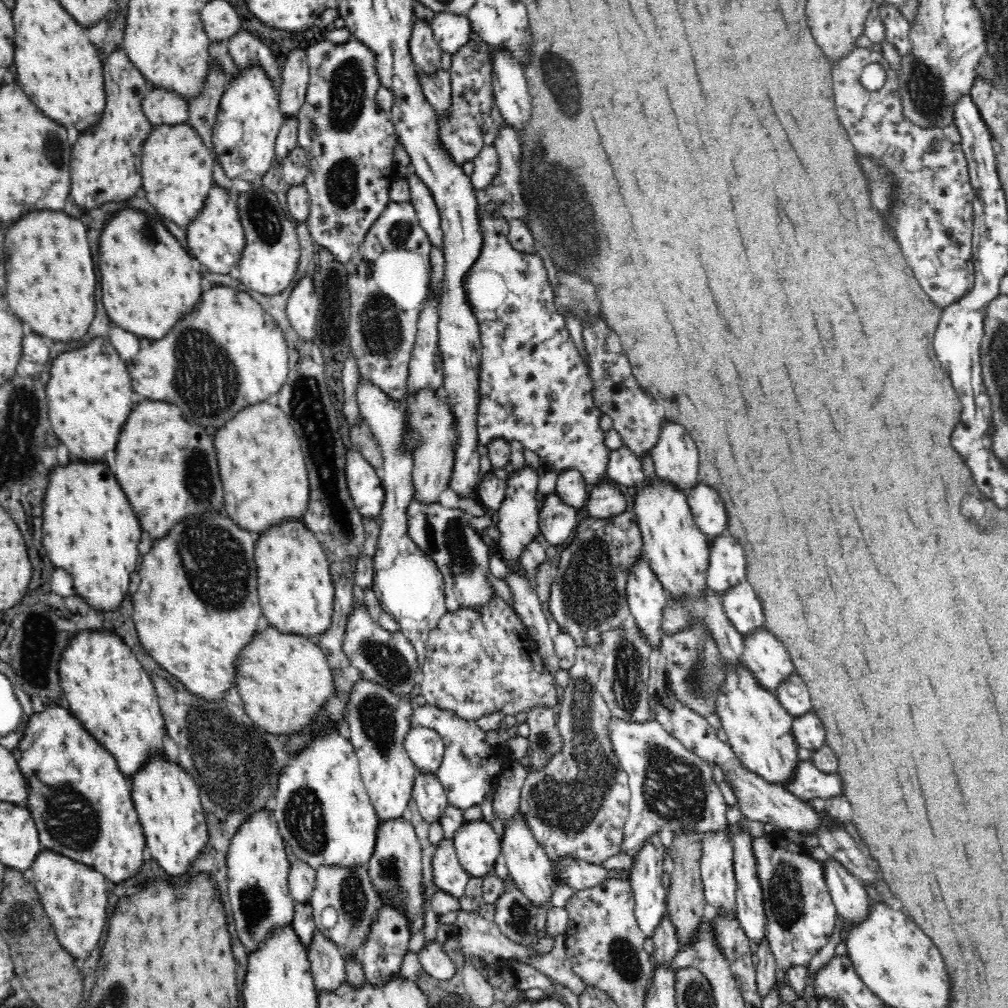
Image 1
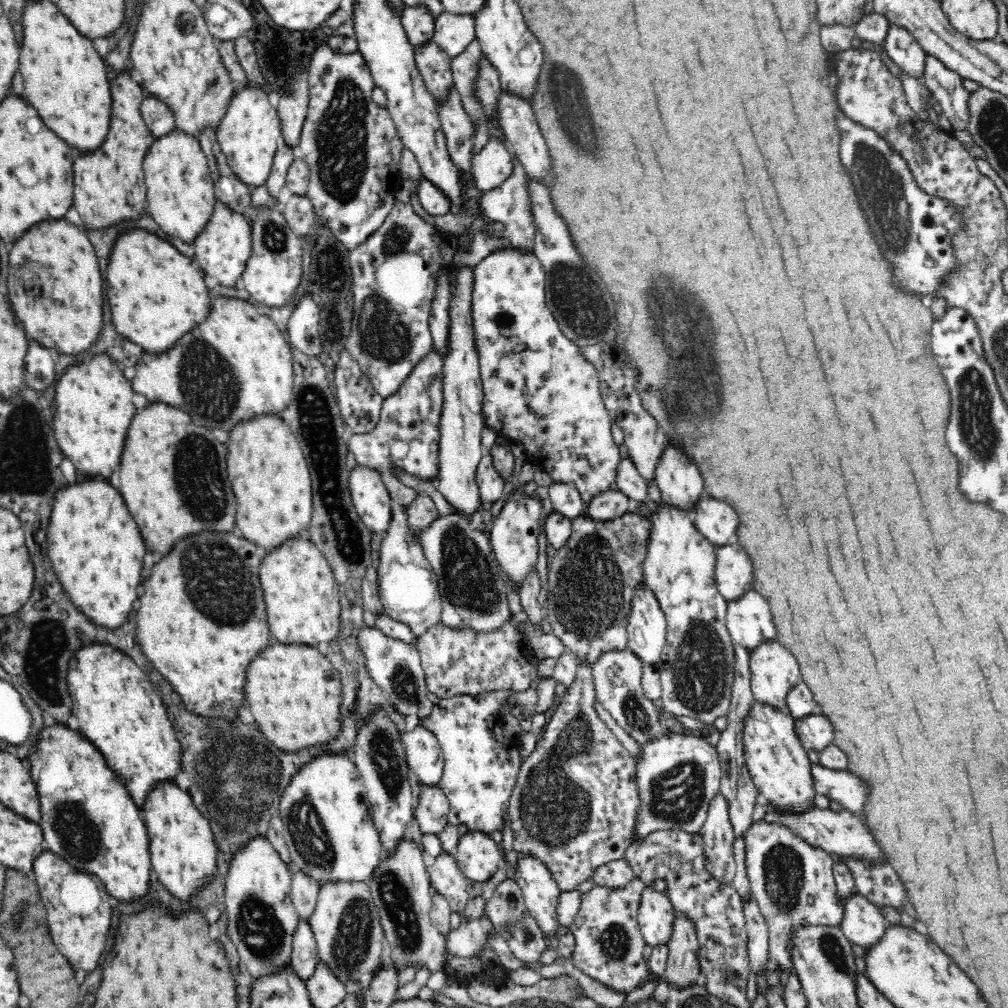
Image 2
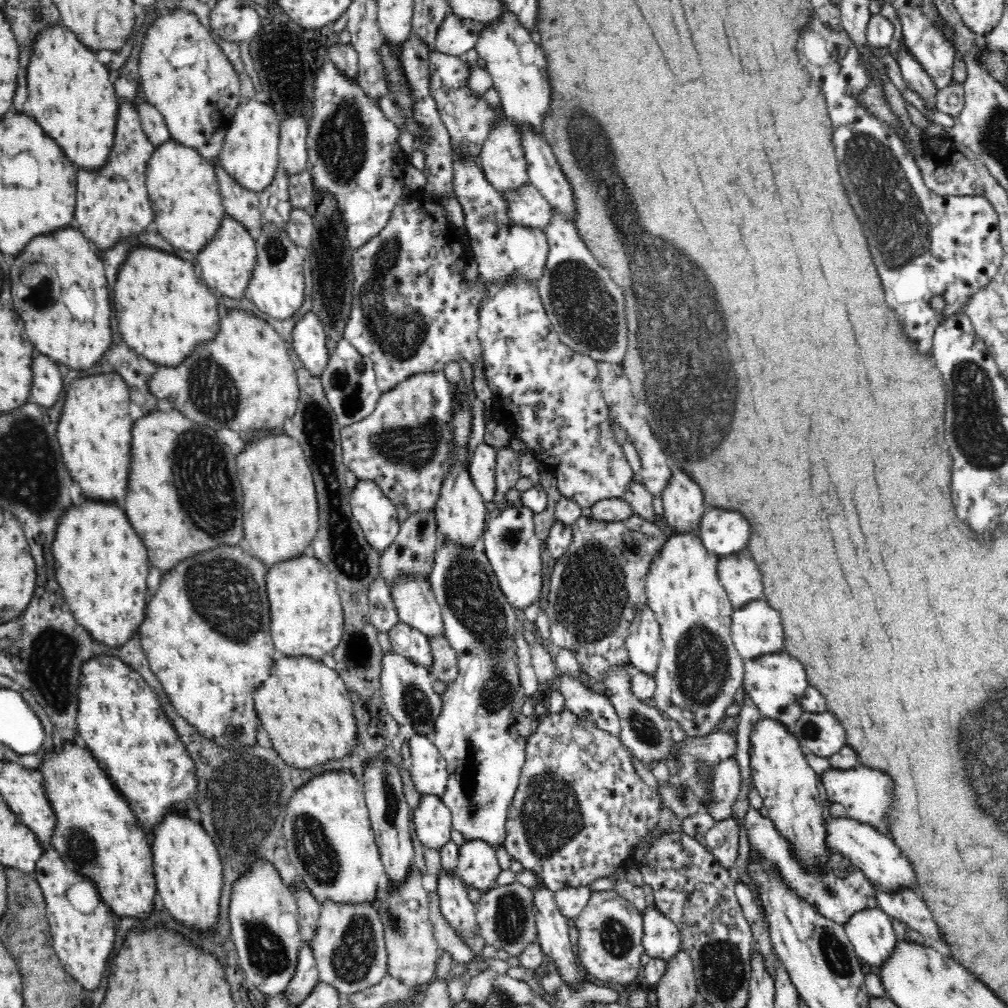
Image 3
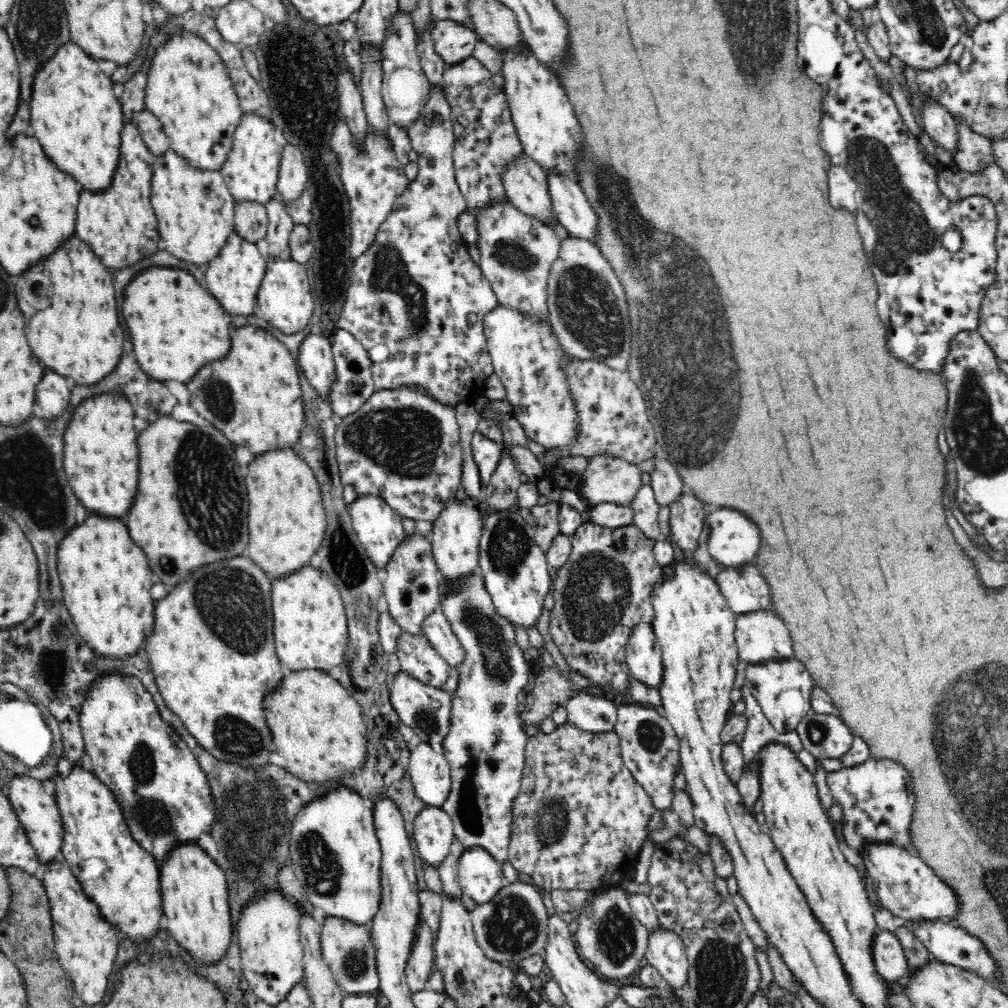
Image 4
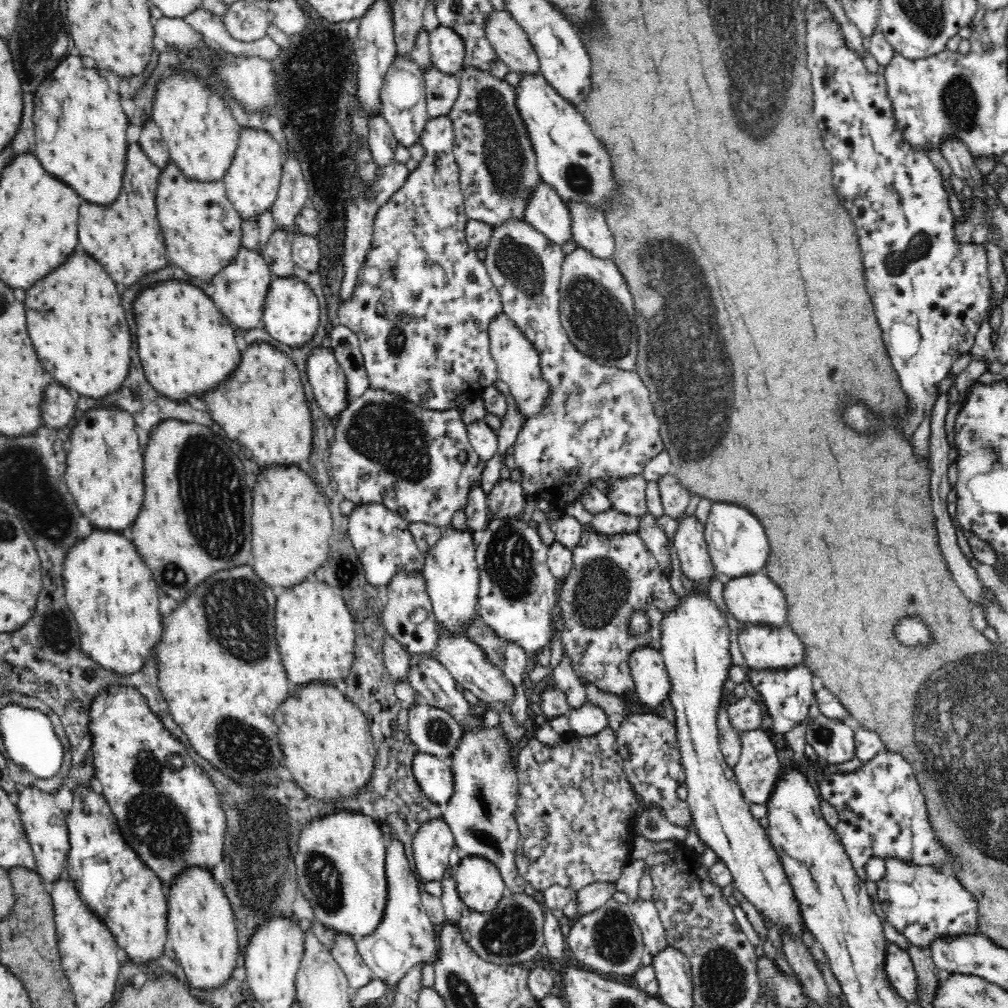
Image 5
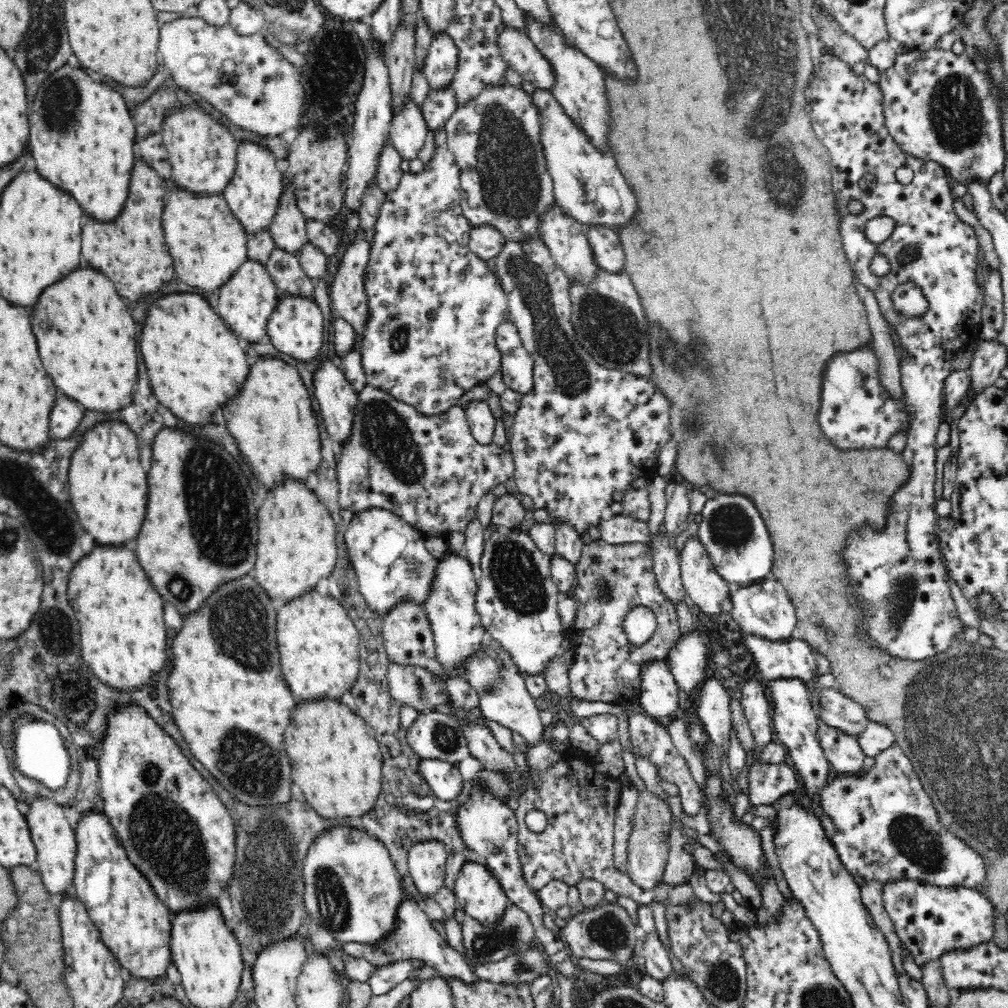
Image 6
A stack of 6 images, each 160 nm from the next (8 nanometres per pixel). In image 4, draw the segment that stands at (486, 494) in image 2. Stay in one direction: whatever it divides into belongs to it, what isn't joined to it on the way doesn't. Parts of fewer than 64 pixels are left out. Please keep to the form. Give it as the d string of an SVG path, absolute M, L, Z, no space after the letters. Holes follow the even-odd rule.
M478 429L473 432L471 438L471 459L476 461L482 477L482 485L485 485L494 474L500 459L503 456L504 443L496 442Z

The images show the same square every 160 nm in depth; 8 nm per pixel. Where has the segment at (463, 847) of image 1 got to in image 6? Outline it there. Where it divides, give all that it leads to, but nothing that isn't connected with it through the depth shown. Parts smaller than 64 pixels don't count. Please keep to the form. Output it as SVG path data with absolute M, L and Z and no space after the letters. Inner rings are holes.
M482 863L464 864L455 880L453 891L464 914L484 926L500 922L509 906L509 898L500 882Z

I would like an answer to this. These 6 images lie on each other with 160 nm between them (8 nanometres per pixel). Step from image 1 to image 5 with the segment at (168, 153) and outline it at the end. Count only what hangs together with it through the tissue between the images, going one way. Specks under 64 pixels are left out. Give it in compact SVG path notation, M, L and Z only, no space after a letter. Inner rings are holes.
M171 162L161 170L156 200L158 202L158 220L160 220L160 228L164 234L167 257L172 264L183 270L188 276L208 283L211 283L214 276L220 274L224 268L234 264L238 252L243 247L242 220L239 212L235 210L226 195L223 181L198 183L188 180Z

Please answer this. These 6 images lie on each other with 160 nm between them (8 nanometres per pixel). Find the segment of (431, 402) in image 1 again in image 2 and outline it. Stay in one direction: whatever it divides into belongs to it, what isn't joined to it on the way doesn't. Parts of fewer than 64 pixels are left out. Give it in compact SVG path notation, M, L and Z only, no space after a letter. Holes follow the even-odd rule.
M417 494L413 502L406 508L406 527L414 540L421 540L421 534L441 518L436 504L427 494Z

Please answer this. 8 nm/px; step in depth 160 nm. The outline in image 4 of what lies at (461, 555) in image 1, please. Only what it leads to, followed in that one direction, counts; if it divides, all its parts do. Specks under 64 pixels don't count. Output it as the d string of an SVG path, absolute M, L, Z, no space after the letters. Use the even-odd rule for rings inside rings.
M480 568L460 584L458 593L452 592L448 596L442 596L441 600L443 613L450 621L466 653L464 664L456 670L458 686L452 693L450 732L444 739L443 754L451 768L451 791L441 808L452 819L455 837L465 850L483 848L496 862L503 863L509 860L513 806L521 788L525 765L524 751L530 733L516 715L517 696L521 691L527 691L530 670L522 655L523 651L515 640L516 627L495 614L494 603L486 593L479 571Z

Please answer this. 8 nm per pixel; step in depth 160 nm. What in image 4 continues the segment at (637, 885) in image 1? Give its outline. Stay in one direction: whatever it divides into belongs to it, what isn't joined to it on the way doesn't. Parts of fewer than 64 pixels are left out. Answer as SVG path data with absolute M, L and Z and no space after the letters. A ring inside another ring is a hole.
M658 928L650 934L645 957L658 971L663 985L685 992L689 962L683 940L678 935Z

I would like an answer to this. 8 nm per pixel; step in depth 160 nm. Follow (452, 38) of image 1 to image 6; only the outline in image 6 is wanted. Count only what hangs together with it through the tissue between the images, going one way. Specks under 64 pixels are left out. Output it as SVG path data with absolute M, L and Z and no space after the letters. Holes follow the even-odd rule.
M436 34L431 40L422 72L430 91L449 88L458 68L458 48L447 34Z

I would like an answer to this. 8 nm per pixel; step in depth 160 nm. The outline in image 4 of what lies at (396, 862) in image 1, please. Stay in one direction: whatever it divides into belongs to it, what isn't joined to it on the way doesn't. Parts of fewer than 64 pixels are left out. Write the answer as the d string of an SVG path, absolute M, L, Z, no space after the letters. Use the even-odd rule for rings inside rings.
M421 920L421 926L417 930L417 943L414 944L409 963L405 968L407 985L413 993L428 988L427 980L434 972L433 960L433 930Z

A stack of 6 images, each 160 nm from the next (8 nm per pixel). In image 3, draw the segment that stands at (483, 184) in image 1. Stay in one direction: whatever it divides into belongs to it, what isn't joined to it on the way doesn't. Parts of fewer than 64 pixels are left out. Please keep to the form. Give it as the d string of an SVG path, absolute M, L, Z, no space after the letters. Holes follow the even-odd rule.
M488 88L485 99L488 103L498 108L505 118L500 127L490 132L489 139L482 146L481 164L479 166L494 189L502 193L508 193L512 190L519 192L531 184L528 176L528 165L526 164L526 151L524 151L524 145L522 145L522 135L507 120L506 114L501 108L501 100L496 88Z

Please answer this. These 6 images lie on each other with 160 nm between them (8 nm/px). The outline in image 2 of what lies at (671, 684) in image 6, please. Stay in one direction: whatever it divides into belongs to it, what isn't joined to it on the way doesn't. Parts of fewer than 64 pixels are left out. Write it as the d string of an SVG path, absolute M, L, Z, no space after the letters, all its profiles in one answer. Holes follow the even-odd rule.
M642 584L642 588L637 591L637 596L633 600L627 626L627 648L636 658L643 662L643 665L659 667L662 652L667 644L665 639L667 624L656 597L644 586L645 584Z

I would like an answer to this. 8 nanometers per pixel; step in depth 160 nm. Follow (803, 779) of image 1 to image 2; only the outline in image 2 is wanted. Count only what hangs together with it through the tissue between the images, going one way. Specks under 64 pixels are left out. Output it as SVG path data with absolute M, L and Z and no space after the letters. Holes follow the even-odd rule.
M813 764L811 771L816 794L840 802L852 814L867 815L866 802L870 796L870 786L866 780L858 778L849 770L832 770L820 764Z

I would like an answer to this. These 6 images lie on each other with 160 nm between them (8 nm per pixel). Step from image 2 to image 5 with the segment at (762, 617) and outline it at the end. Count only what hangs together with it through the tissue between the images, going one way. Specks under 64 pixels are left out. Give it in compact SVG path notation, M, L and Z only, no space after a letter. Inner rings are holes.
M739 623L737 636L748 670L782 671L805 665L806 645L788 625L782 628L768 628L761 624Z

